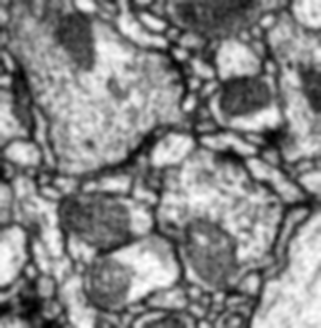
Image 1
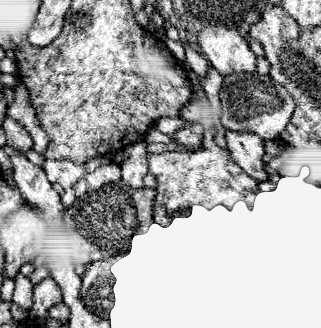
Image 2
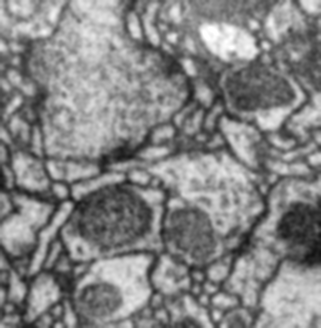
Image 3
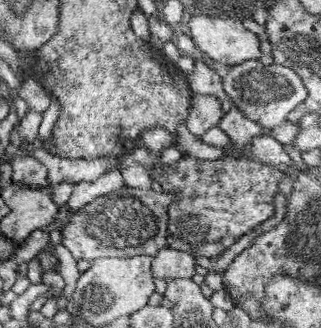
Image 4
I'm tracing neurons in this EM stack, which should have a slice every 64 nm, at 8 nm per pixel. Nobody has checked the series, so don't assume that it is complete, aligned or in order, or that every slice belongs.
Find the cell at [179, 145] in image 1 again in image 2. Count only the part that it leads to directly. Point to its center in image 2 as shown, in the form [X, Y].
[189, 137]

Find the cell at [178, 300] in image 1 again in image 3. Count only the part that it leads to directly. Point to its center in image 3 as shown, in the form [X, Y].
[170, 276]

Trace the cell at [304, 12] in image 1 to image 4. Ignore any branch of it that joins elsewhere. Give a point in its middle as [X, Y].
[320, 0]

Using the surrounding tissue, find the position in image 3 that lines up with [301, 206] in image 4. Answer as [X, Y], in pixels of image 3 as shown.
[284, 202]

